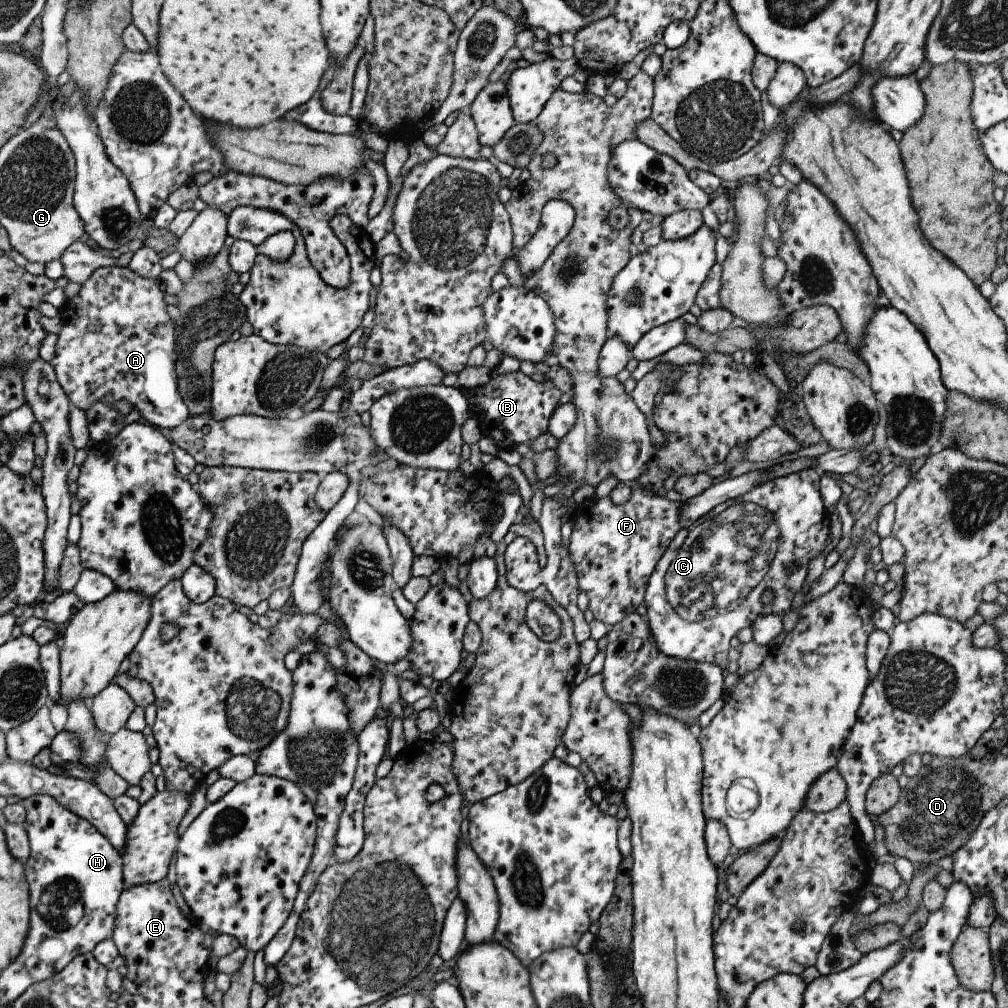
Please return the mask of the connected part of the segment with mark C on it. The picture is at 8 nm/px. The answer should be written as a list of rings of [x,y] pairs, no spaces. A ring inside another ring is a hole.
[[[805,469],[794,472],[793,474],[787,474],[787,476],[782,476],[781,478],[767,480],[767,482],[763,482],[763,484],[749,488],[749,490],[747,490],[745,494],[741,494],[741,496],[723,500],[721,504],[714,506],[707,514],[699,517],[694,523],[684,525],[681,533],[675,534],[675,536],[671,538],[667,544],[667,548],[665,548],[665,552],[663,552],[663,556],[655,563],[653,572],[649,575],[642,603],[646,608],[645,618],[648,621],[649,630],[660,652],[665,654],[665,656],[679,660],[715,664],[715,666],[719,666],[725,672],[728,663],[727,650],[729,650],[729,642],[731,642],[731,638],[733,638],[741,628],[747,628],[747,626],[751,627],[753,620],[755,620],[757,616],[773,614],[781,617],[785,612],[790,610],[791,602],[793,602],[795,594],[802,589],[805,578],[807,578],[807,564],[809,564],[809,560],[813,560],[815,556],[819,556],[819,554],[823,552],[825,540],[827,540],[827,534],[829,534],[830,513],[825,510],[819,494],[819,478],[819,473],[814,469]],[[765,590],[771,590],[771,594],[773,594],[773,600],[771,600],[767,606],[761,604],[761,594],[763,594]]]

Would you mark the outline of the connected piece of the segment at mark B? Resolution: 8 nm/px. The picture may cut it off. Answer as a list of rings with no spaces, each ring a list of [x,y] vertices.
[[[519,370],[513,374],[493,372],[486,384],[469,388],[463,392],[467,404],[476,411],[476,414],[471,417],[477,422],[483,436],[495,439],[499,450],[512,450],[515,445],[534,440],[539,434],[546,432],[549,416],[553,414],[553,410],[557,408],[559,398],[561,398],[561,392],[557,388],[553,388],[551,381],[536,382]]]

